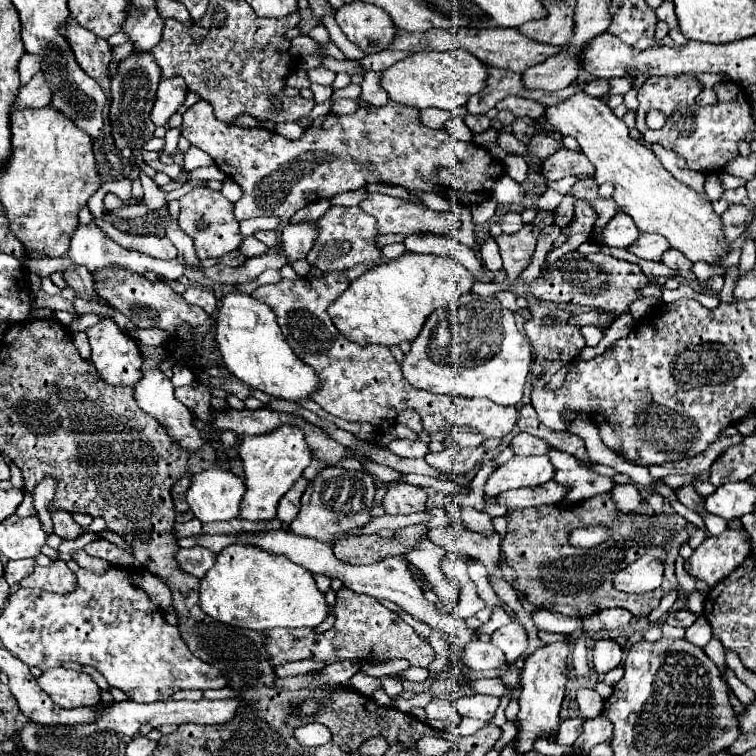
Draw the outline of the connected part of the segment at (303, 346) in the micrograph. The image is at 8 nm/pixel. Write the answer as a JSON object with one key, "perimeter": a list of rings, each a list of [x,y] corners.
{"perimeter":[[[324,272],[322,276],[306,276],[296,280],[282,278],[276,284],[258,286],[252,292],[252,298],[268,304],[274,310],[276,322],[294,352],[320,374],[322,386],[320,392],[314,394],[314,402],[318,402],[332,416],[340,416],[350,422],[370,422],[378,432],[386,432],[394,424],[398,412],[406,408],[414,408],[422,416],[424,430],[430,434],[448,430],[450,424],[472,426],[486,438],[504,438],[512,432],[518,420],[516,408],[500,406],[486,398],[450,398],[446,394],[436,396],[418,390],[402,376],[400,364],[386,346],[362,348],[354,342],[348,342],[336,330],[326,312],[326,308],[332,304],[332,296],[340,296],[348,286],[350,280],[346,272]]]}

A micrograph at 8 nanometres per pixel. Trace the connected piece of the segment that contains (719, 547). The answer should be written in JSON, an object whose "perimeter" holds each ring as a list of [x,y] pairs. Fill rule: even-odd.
{"perimeter":[[[726,528],[718,536],[708,536],[688,558],[686,570],[696,580],[716,586],[726,574],[734,572],[750,554],[750,536],[746,530]]]}

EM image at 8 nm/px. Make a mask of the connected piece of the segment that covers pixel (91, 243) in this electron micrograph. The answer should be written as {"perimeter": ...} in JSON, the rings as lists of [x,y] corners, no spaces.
{"perimeter":[[[96,222],[78,224],[78,230],[72,232],[72,236],[70,236],[70,258],[76,264],[84,264],[90,272],[102,270],[106,266],[120,266],[120,268],[126,268],[126,270],[134,270],[138,274],[144,274],[146,270],[154,270],[158,276],[164,276],[168,280],[178,280],[184,274],[184,266],[180,266],[180,262],[176,262],[176,260],[158,260],[158,258],[150,258],[142,252],[134,252],[134,250],[126,250],[126,248],[118,246],[114,240],[110,240],[96,226]]]}

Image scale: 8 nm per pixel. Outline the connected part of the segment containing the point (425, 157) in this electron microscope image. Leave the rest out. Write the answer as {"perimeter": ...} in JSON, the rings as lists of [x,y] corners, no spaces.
{"perimeter":[[[200,100],[184,112],[184,122],[180,132],[192,146],[208,152],[220,170],[226,172],[236,184],[242,186],[244,196],[236,202],[234,216],[236,220],[248,220],[256,216],[280,216],[288,222],[300,208],[310,202],[336,196],[340,192],[350,192],[364,188],[372,182],[386,182],[394,186],[402,186],[406,190],[424,190],[436,192],[450,198],[458,198],[462,204],[472,206],[486,198],[490,198],[494,182],[502,176],[502,164],[496,162],[490,152],[478,144],[464,144],[450,136],[446,128],[432,130],[420,122],[420,110],[412,106],[402,106],[398,102],[388,100],[386,106],[358,106],[354,114],[338,116],[326,114],[312,120],[312,124],[304,130],[302,138],[288,140],[274,130],[258,128],[242,128],[236,124],[224,124],[218,118],[212,118],[210,102]]]}

